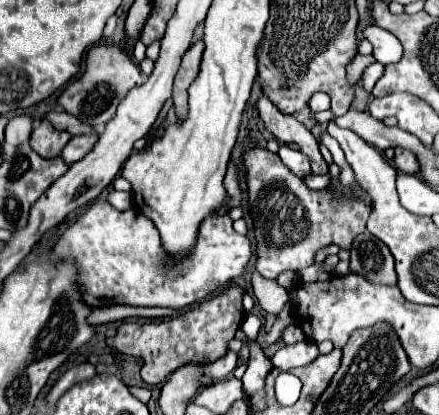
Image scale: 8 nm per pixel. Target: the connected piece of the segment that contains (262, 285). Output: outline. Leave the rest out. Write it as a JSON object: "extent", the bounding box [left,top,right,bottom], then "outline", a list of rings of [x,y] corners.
{"extent":[252,270,290,316],"outline":[[[256,270],[252,272],[252,288],[254,288],[254,296],[256,296],[258,304],[260,304],[266,312],[270,312],[270,314],[274,314],[274,316],[280,314],[282,306],[284,306],[284,304],[288,302],[288,298],[290,298],[290,294],[288,294],[286,288],[282,288],[276,280],[266,280],[266,278],[260,276]]]}

